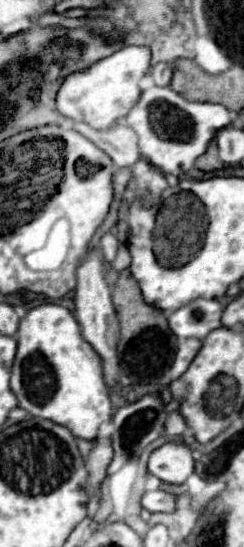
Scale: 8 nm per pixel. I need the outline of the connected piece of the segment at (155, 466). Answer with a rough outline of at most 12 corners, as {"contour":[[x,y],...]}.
{"contour":[[165,444],[147,468],[165,484],[183,484],[193,474],[191,450]]}

